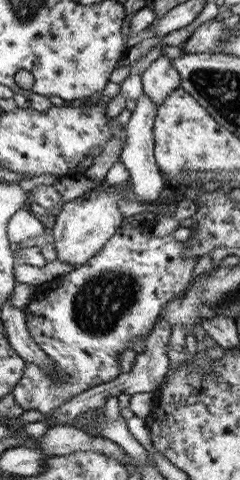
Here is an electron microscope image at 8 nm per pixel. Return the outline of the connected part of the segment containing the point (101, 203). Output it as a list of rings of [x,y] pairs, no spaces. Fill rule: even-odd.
[[[125,183],[98,184],[60,207],[55,215],[55,222],[50,227],[50,239],[54,243],[57,259],[73,264],[74,268],[83,265],[113,234],[117,233],[124,219],[119,212],[119,200],[123,197],[124,186]]]

